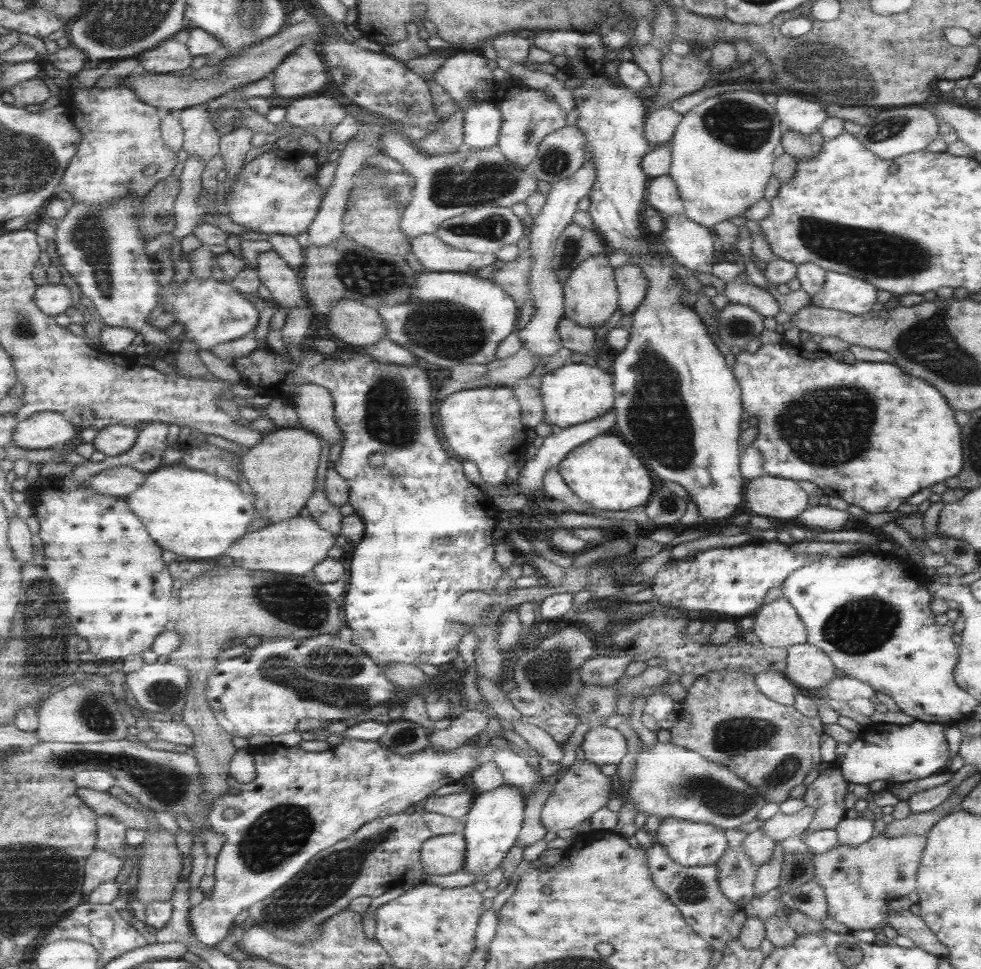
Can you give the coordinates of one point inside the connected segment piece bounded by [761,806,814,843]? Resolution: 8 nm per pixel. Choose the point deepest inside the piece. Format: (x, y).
(779, 827)

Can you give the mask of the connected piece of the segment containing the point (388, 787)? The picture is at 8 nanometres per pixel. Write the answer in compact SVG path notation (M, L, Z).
M492 735L491 741L482 749L478 749L476 742L467 742L452 752L438 752L430 745L420 752L398 754L379 740L347 737L340 746L322 752L307 752L299 745L253 749L257 777L252 782L243 783L232 776L229 783L233 791L219 798L210 808L209 821L213 824L214 833L226 835L227 840L213 863L216 885L212 896L194 906L191 912L191 923L198 940L211 947L218 946L232 932L234 920L244 910L279 892L324 850L351 837L370 822L406 812L431 797L442 786L448 786L468 773L472 777L478 766L484 761L492 761L498 750L506 748L508 743L501 735Z

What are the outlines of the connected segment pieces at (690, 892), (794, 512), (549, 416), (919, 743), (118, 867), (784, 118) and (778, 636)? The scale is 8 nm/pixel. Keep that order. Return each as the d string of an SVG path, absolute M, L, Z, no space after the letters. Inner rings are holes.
M653 843L647 849L647 865L652 880L658 890L668 895L672 904L682 913L688 926L703 938L713 950L723 952L724 947L731 941L737 940L747 914L744 906L734 904L724 896L719 887L719 870L712 866L682 866L674 862L659 843Z
M765 474L746 482L743 501L752 514L794 520L808 508L808 496L798 482Z
M570 362L542 376L541 397L546 422L557 430L576 426L594 420L613 408L613 376L596 365Z
M916 719L907 725L882 723L876 734L876 724L864 725L858 738L838 758L837 765L849 783L860 784L885 780L891 785L938 774L949 766L949 763L946 763L949 759L949 748L945 727Z
M96 850L87 862L85 894L92 894L99 886L114 882L124 868L122 854L112 854L108 850Z
M778 96L778 102L773 107L778 116L780 125L785 131L792 131L802 136L819 131L826 121L826 112L820 104L802 100L801 96Z
M783 597L774 600L771 604L763 604L752 616L753 626L751 631L758 637L758 640L772 648L789 648L794 645L807 643L807 632L802 619L798 617L796 610Z

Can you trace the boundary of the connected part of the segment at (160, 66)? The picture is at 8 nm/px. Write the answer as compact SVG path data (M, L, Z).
M174 38L140 56L141 68L156 74L182 73L194 62L191 47Z

